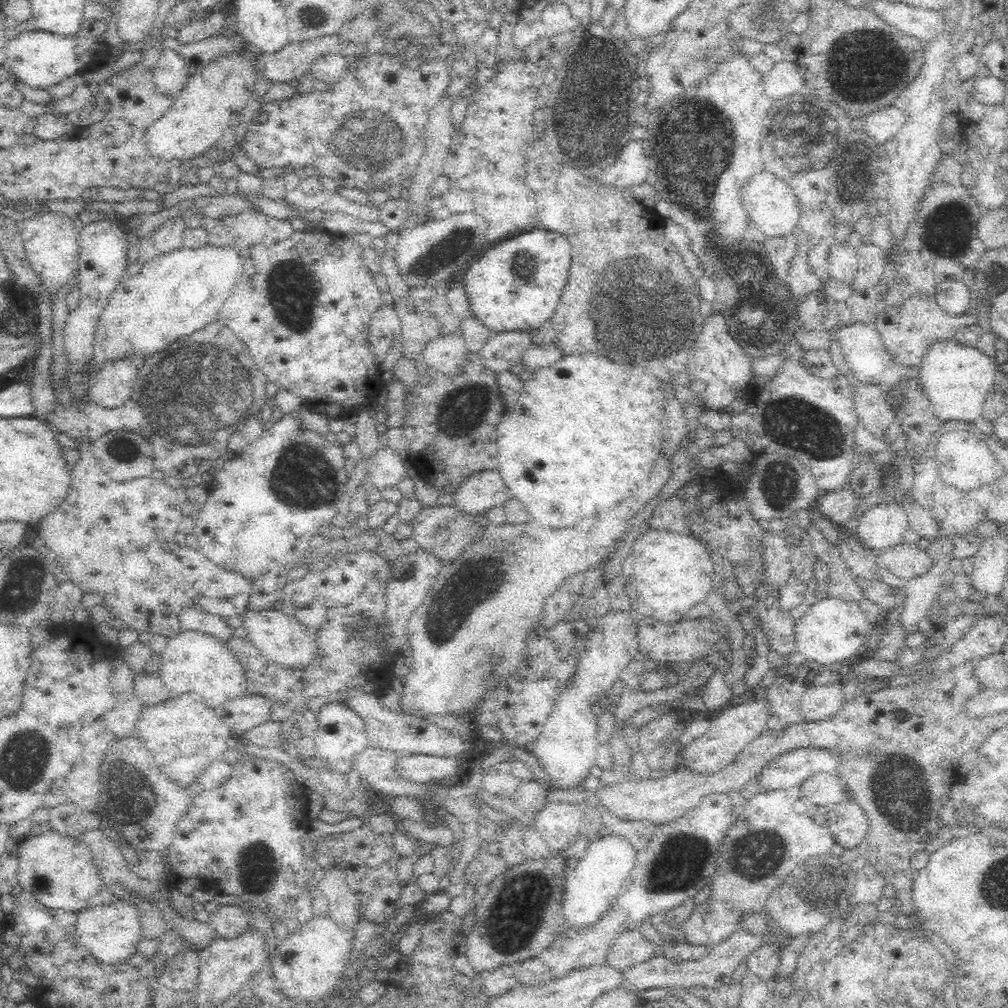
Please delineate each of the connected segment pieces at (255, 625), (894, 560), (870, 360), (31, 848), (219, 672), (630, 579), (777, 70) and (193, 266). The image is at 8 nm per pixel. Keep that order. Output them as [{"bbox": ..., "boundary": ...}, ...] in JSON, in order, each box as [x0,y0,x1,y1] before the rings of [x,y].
[{"bbox":[244,608,314,669],"boundary":[[[246,608],[244,612],[244,628],[247,632],[247,640],[251,642],[259,652],[271,662],[278,664],[285,669],[299,669],[306,668],[314,662],[314,648],[300,648],[300,644],[304,642],[304,632],[306,627],[300,624],[298,620],[288,611],[272,611],[262,609],[259,611],[252,611]]]},{"bbox":[876,542,932,579],"boundary":[[[901,542],[879,551],[876,563],[879,570],[889,569],[891,573],[906,579],[920,577],[932,566],[928,550],[922,550],[910,542]]]},{"bbox":[840,322,888,384],"boundary":[[[866,322],[849,325],[840,330],[840,340],[844,346],[844,356],[850,370],[864,384],[872,384],[872,376],[882,372],[882,360],[888,356],[884,350],[882,336],[875,326],[866,326]]]},{"bbox":[12,827,103,912],"boundary":[[[45,827],[39,835],[25,837],[18,842],[18,848],[12,850],[16,850],[18,884],[22,892],[32,892],[47,909],[74,912],[82,908],[84,902],[93,898],[103,886],[102,879],[97,874],[92,851],[77,837],[63,837]]]},{"bbox":[158,631,247,700],"boundary":[[[184,631],[165,639],[159,649],[162,650],[162,660],[158,665],[158,674],[174,696],[186,692],[206,694],[208,690],[210,698],[216,692],[216,700],[220,700],[220,692],[240,696],[238,692],[246,690],[247,678],[242,672],[242,666],[238,664],[236,656],[224,646],[224,642],[216,640],[214,636],[208,636],[200,631]]]},{"bbox":[620,530,719,622],"boundary":[[[646,530],[644,540],[636,540],[632,544],[620,571],[626,577],[626,594],[634,615],[676,622],[694,604],[702,602],[712,584],[712,563],[719,563],[704,548],[707,548],[706,545],[691,533],[676,535],[674,532]]]},{"bbox":[762,60,803,101],"boundary":[[[782,60],[774,63],[774,70],[762,80],[766,96],[780,101],[780,98],[796,94],[798,88],[802,88],[803,78],[794,63]]]},{"bbox":[90,243,244,372],"boundary":[[[207,243],[206,246],[187,249],[181,247],[164,256],[155,256],[154,260],[146,262],[138,274],[132,278],[120,282],[100,318],[100,324],[94,334],[94,358],[90,372],[96,372],[103,367],[105,362],[132,356],[134,352],[142,352],[142,355],[152,354],[158,350],[164,350],[170,343],[180,337],[198,332],[212,321],[218,319],[218,312],[222,305],[236,288],[236,284],[242,278],[244,263],[238,254],[238,249],[233,245],[215,245]]]}]

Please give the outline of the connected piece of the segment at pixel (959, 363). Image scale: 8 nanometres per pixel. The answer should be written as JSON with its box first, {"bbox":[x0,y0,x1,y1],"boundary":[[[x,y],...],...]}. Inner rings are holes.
{"bbox":[913,342,995,423],"boundary":[[[936,342],[923,356],[921,366],[913,372],[916,386],[930,401],[934,414],[942,420],[962,423],[982,416],[986,394],[994,386],[995,363],[990,362],[980,350],[969,345]]]}

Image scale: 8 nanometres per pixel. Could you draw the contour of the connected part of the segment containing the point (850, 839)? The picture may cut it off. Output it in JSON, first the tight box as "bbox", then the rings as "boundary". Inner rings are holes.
{"bbox":[828,800,866,848],"boundary":[[[842,800],[836,808],[832,808],[828,822],[834,839],[844,848],[858,846],[866,836],[866,816],[854,800]]]}

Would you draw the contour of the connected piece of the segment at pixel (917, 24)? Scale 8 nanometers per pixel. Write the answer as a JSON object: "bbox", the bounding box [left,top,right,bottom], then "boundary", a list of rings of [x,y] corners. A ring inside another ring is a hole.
{"bbox":[883,1,943,42],"boundary":[[[898,1],[896,5],[892,4],[887,10],[890,20],[883,20],[892,24],[904,35],[908,35],[920,42],[924,40],[934,40],[936,34],[940,34],[943,24],[941,24],[940,11],[930,12],[924,8],[910,8],[906,4]]]}

